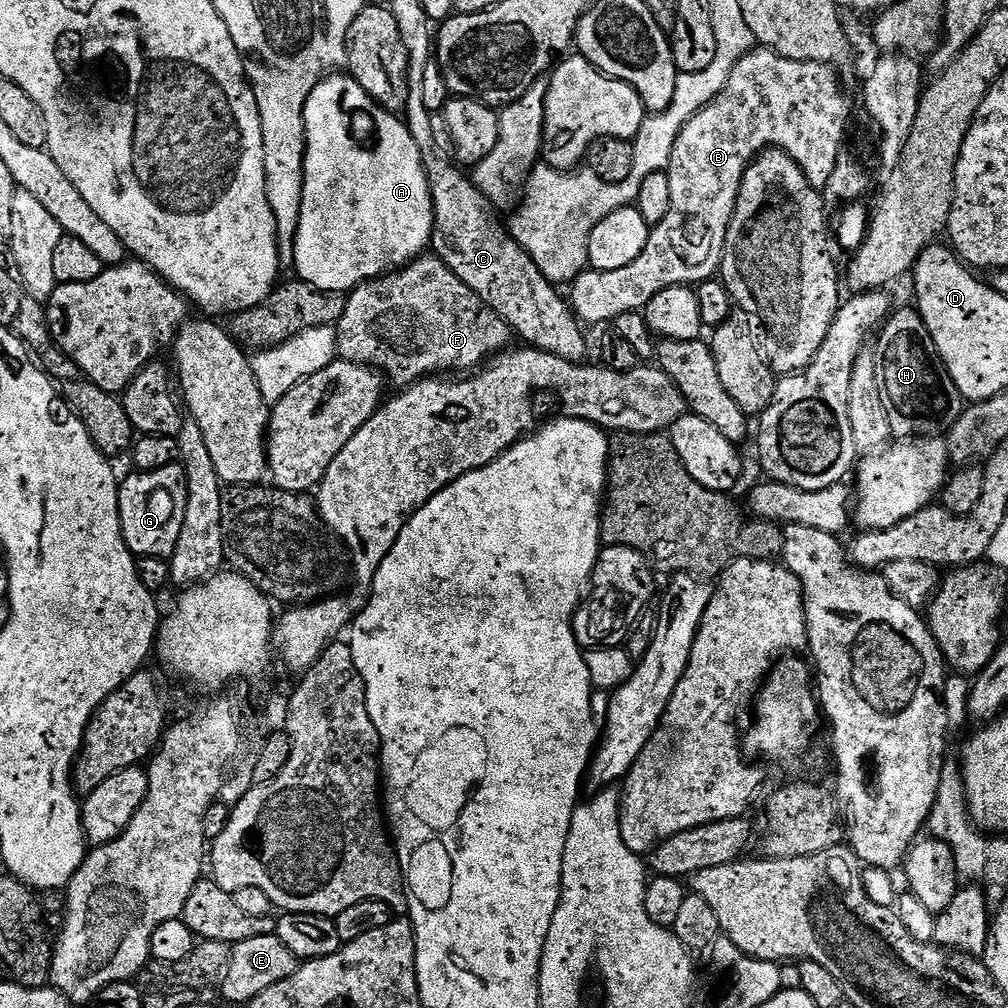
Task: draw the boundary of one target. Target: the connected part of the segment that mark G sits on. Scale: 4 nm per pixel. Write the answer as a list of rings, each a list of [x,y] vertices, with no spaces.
[[[177,462],[170,466],[162,466],[162,470],[154,470],[153,472],[133,471],[133,476],[128,476],[119,481],[120,486],[120,525],[122,526],[122,534],[124,541],[133,556],[139,558],[142,556],[158,556],[161,558],[171,557],[174,546],[178,546],[178,534],[182,534],[182,526],[186,518],[186,498],[188,497],[188,479],[186,478],[186,470],[183,464]]]

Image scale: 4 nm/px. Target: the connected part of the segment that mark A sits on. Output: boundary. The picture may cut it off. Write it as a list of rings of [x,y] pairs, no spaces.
[[[329,74],[318,82],[318,86],[314,86],[306,102],[304,133],[306,144],[304,145],[302,210],[298,218],[296,240],[292,243],[291,258],[291,263],[296,264],[295,275],[323,292],[347,294],[359,284],[365,284],[368,280],[377,280],[382,275],[411,264],[416,257],[425,255],[426,249],[432,242],[436,219],[432,209],[432,191],[428,185],[428,172],[424,169],[424,159],[418,150],[418,142],[414,142],[407,123],[397,113],[387,112],[382,105],[376,104],[374,98],[370,98],[370,94],[366,94],[366,90],[362,90],[362,86],[358,86],[358,82],[353,80],[351,75]]]

